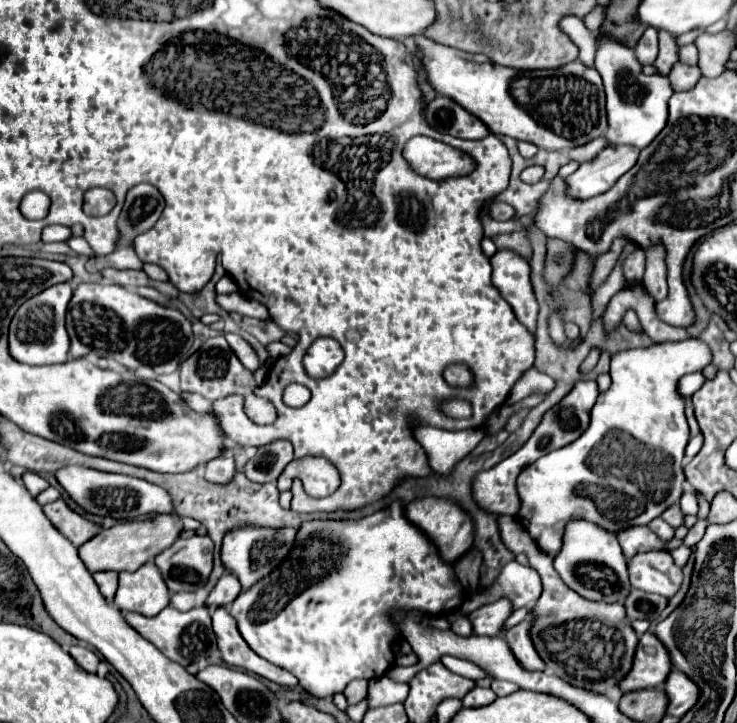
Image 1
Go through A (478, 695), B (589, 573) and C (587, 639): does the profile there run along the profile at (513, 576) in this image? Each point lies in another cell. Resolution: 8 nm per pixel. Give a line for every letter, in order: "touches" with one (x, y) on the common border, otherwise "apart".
A: apart
B: apart
C: touches (540, 582)

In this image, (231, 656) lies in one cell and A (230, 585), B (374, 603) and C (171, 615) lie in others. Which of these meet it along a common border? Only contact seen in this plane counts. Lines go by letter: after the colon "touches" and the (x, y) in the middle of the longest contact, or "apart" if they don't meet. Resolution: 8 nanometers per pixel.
A: touches (218, 606)
B: touches (256, 653)
C: touches (215, 637)

